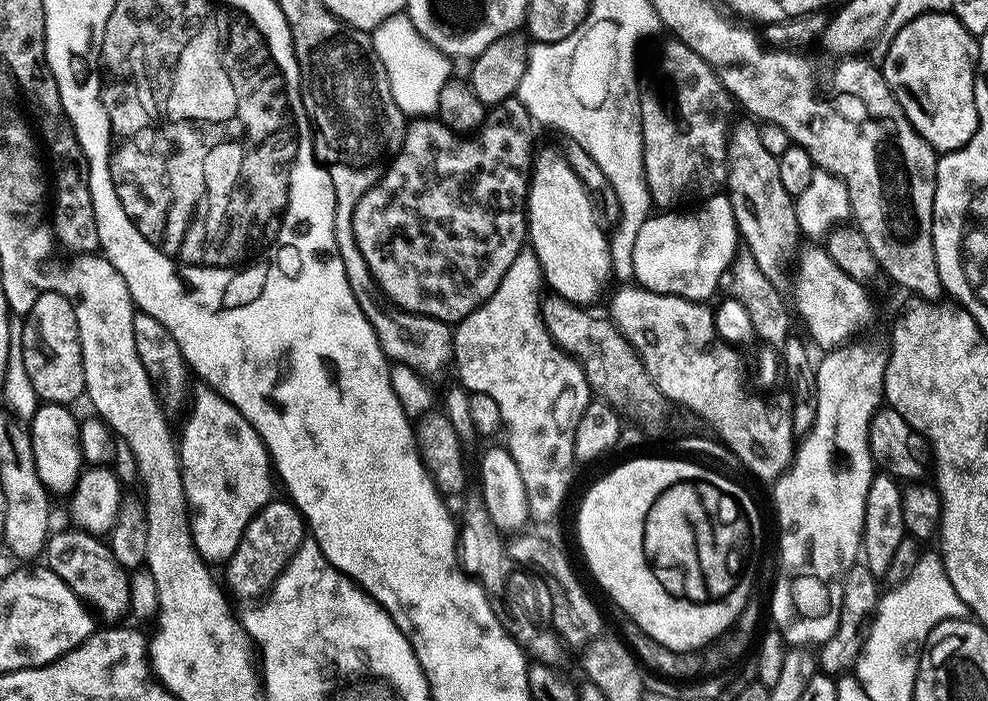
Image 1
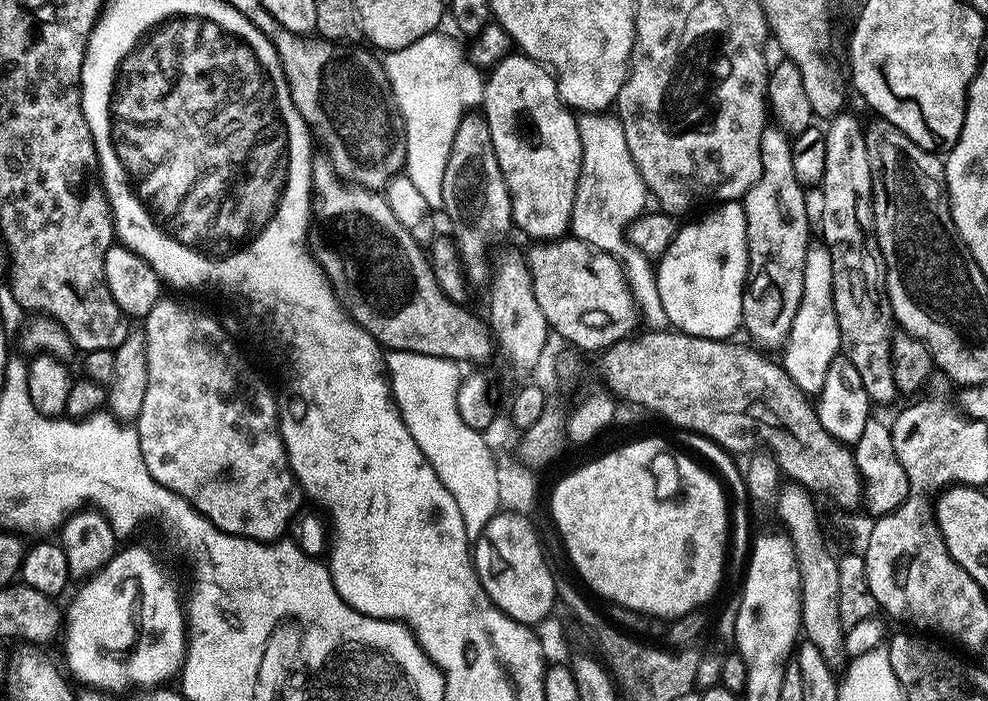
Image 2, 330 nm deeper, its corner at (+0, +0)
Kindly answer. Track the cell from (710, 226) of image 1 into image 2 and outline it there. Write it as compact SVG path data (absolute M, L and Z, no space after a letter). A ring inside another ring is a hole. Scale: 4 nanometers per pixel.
M724 202L719 205L717 212L712 212L709 216L704 216L701 220L696 220L693 224L688 224L679 229L676 237L670 242L670 246L659 257L655 265L656 285L658 286L658 298L662 298L662 310L666 310L668 324L673 329L684 332L687 336L705 336L707 340L728 340L736 331L741 331L744 315L742 314L742 302L744 301L744 286L748 279L748 243L746 242L746 214L743 203Z

